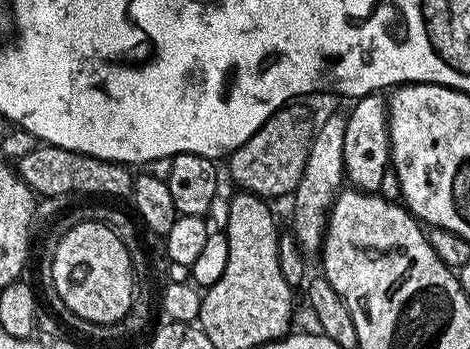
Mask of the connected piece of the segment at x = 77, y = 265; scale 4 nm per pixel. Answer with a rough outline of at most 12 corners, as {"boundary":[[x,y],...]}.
{"boundary":[[83,218],[51,256],[57,294],[118,324],[137,281],[108,224]]}

